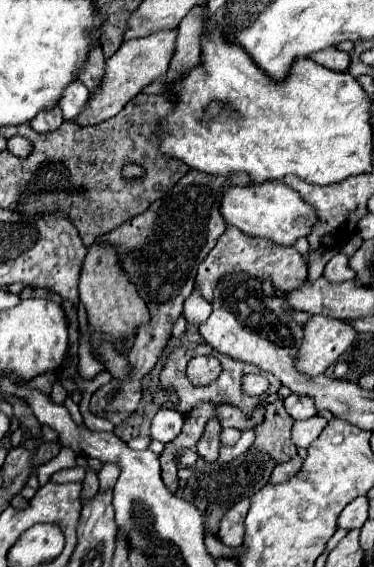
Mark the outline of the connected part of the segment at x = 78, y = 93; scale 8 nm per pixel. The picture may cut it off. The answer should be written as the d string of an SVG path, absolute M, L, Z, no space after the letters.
M72 80L72 82L64 88L58 106L62 108L64 118L66 118L66 120L72 120L76 114L80 114L80 110L84 108L86 102L88 102L88 88L86 88L80 80Z

